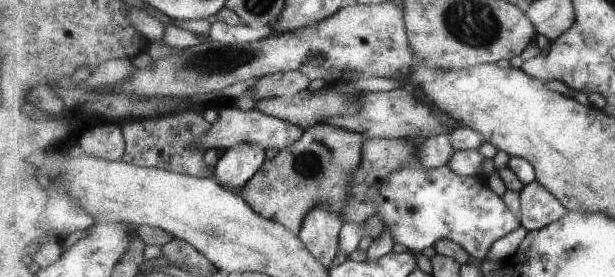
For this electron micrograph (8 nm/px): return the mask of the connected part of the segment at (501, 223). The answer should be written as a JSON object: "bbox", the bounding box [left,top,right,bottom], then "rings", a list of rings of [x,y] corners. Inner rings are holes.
{"bbox":[376,140,523,261],"rings":[[[424,140],[412,141],[418,143],[417,155],[407,168],[389,176],[377,195],[379,211],[376,214],[384,216],[384,230],[390,232],[410,252],[418,253],[428,247],[435,247],[435,243],[440,240],[450,240],[459,243],[471,256],[483,261],[492,243],[523,225],[519,213],[514,213],[502,196],[490,189],[486,177],[460,176],[447,164],[436,169],[426,169],[419,155],[419,144]]]}

